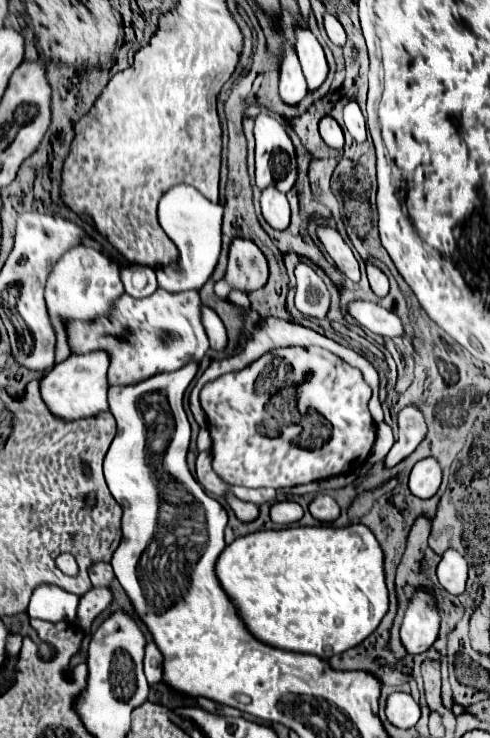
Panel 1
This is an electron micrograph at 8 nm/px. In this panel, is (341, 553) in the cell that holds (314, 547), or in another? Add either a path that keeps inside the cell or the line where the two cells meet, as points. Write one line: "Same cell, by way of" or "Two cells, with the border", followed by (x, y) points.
Same cell, by way of (316, 553)

